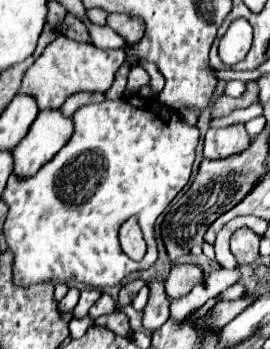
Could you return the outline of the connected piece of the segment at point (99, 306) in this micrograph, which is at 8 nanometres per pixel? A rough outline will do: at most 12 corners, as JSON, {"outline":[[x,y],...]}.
{"outline":[[102,294],[90,310],[90,318],[112,314],[116,302],[110,294]]}

